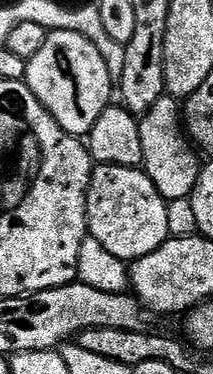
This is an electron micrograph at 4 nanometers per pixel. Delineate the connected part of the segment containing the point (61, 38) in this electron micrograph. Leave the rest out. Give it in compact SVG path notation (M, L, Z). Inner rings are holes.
M51 30L46 33L43 50L32 56L25 70L25 80L39 102L72 136L88 137L99 122L99 114L110 107L115 96L115 82L103 62L103 54L83 34L77 31Z

